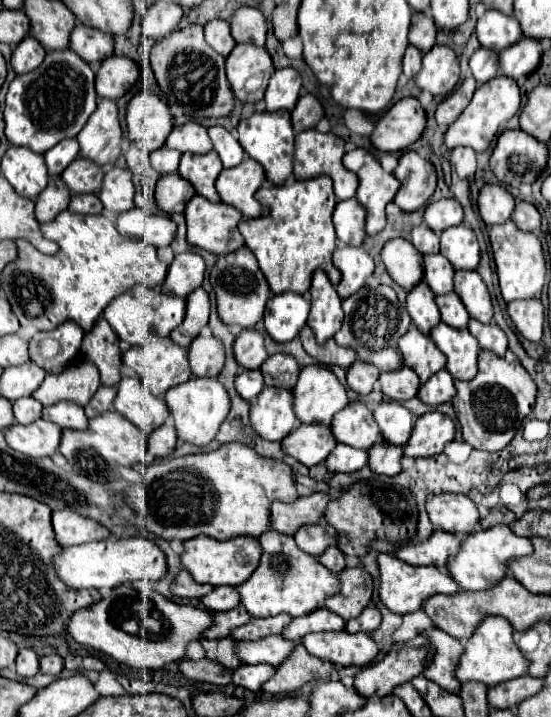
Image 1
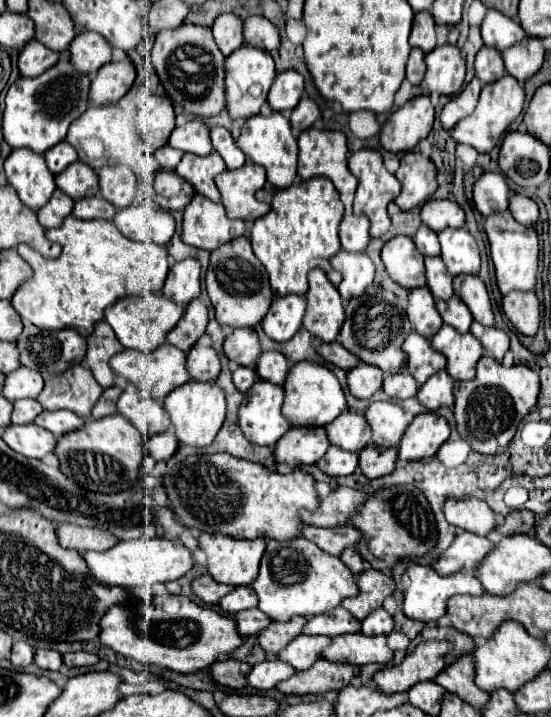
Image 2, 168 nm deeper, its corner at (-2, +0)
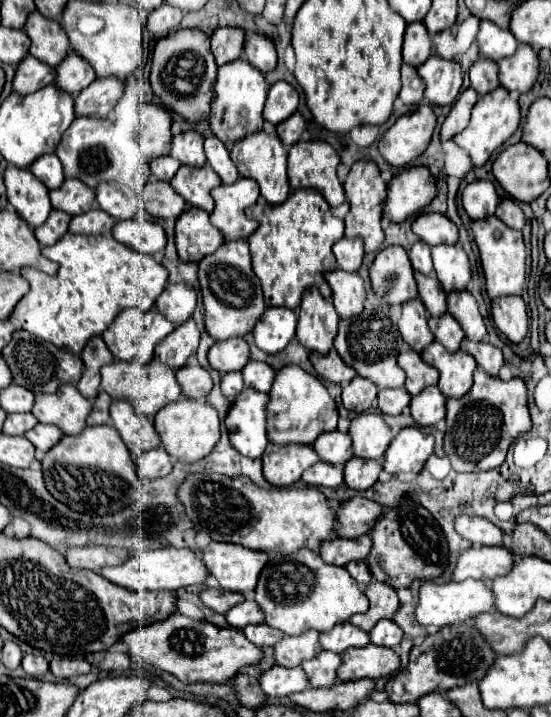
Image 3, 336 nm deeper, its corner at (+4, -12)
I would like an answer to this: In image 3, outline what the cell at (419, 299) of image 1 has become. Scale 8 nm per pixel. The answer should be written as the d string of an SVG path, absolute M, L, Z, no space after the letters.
M419 298L403 304L403 314L399 318L399 332L415 352L421 352L425 346L433 342L433 334L427 326L427 310Z

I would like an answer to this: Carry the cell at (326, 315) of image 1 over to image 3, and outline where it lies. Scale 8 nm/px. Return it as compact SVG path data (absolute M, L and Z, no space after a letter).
M315 286L303 292L303 302L299 308L299 322L297 322L297 342L319 354L327 354L333 348L333 338L337 334L339 314L331 300L325 300Z

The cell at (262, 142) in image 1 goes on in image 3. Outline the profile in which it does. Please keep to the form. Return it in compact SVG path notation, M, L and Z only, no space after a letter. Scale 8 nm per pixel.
M255 132L245 136L243 140L235 142L233 150L231 150L231 160L235 162L237 170L241 176L253 178L259 188L261 188L261 196L269 202L269 204L283 204L283 200L287 200L289 196L289 178L287 178L287 152L279 140L279 136L269 136L267 132Z

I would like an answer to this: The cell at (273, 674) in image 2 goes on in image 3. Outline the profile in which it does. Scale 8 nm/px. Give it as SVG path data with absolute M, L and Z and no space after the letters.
M273 666L261 676L261 688L267 696L289 696L309 686L309 678L303 668Z

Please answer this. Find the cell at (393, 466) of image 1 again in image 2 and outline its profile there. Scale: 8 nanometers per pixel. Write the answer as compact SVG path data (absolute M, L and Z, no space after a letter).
M369 444L359 454L359 468L367 478L381 478L395 470L397 448L379 448Z

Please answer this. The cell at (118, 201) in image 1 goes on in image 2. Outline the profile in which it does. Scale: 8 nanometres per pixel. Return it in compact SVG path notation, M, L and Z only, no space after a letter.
M103 166L99 172L101 196L117 210L133 204L135 198L135 174L127 166Z

